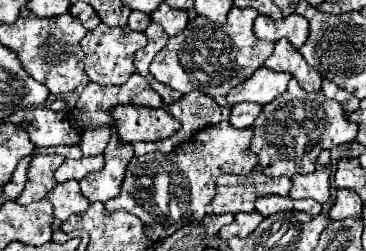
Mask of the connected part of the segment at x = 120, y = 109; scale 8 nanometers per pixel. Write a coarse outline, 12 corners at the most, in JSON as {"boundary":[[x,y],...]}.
{"boundary":[[111,108],[121,144],[165,140],[181,126],[165,108]]}

